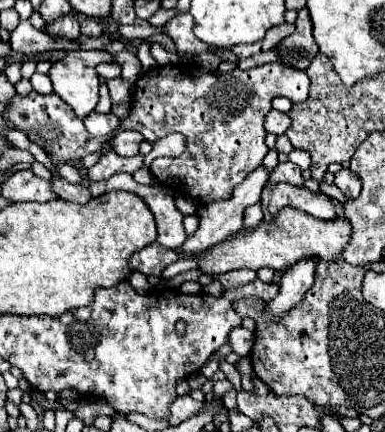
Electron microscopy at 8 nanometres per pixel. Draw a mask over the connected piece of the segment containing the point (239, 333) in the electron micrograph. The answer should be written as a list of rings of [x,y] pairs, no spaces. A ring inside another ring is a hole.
[[[236,327],[228,335],[228,343],[230,343],[230,347],[232,347],[234,353],[238,353],[240,357],[244,357],[244,355],[248,355],[252,351],[254,331],[246,329],[246,327]]]

